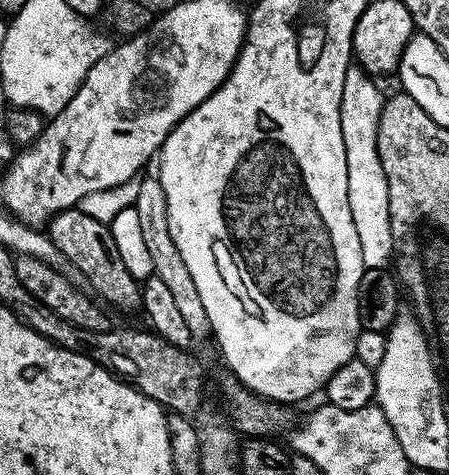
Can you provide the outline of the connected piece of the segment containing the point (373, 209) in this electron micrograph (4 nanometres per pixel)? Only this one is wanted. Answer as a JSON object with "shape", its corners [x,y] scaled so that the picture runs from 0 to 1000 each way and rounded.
{"shape":[[[784,135],[766,160],[766,194],[757,211],[757,269],[766,286],[766,320],[775,328],[775,438],[784,438],[784,472],[793,472],[793,497],[802,497],[804,545],[815,566],[860,564],[873,547],[878,507],[864,446],[864,379],[842,326],[842,263],[855,198],[842,192],[831,162],[797,135]]]}

